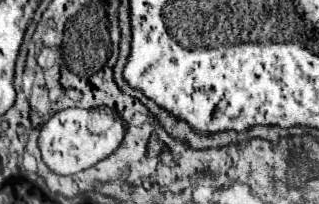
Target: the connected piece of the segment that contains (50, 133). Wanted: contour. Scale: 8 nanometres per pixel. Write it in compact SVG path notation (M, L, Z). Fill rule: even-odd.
M67 108L57 112L49 122L45 122L39 136L39 148L41 148L43 162L55 174L75 174L111 156L123 142L123 136L125 136L125 122L123 118L119 118L117 110Z

